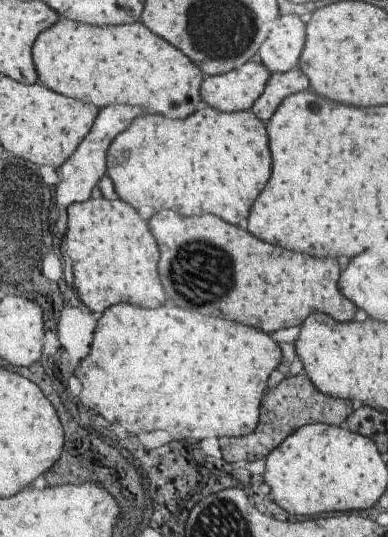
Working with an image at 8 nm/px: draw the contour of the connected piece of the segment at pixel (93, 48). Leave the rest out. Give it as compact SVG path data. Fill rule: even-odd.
M61 17L60 21L36 37L32 59L40 84L45 84L50 91L58 92L58 95L96 107L124 104L142 107L147 113L168 116L170 119L186 119L196 111L200 101L201 68L185 52L178 51L169 40L154 35L141 21L100 27Z

